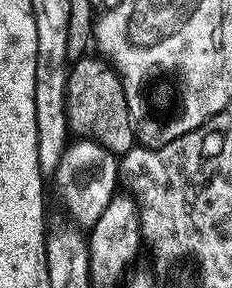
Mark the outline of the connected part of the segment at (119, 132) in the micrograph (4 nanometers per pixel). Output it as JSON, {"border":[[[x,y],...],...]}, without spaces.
{"border":[[[82,57],[70,66],[67,85],[67,121],[77,139],[90,139],[118,157],[135,145],[133,122],[129,116],[123,81],[116,68],[104,57]]]}

